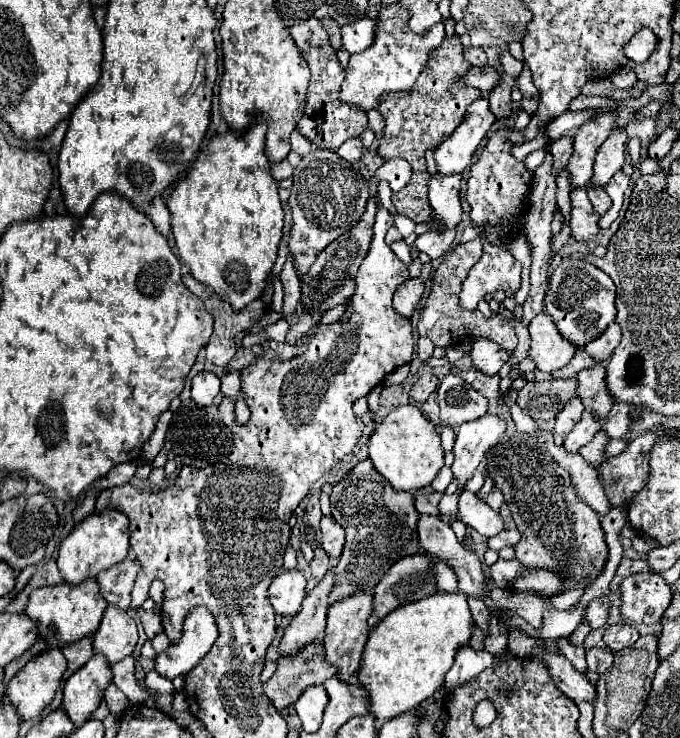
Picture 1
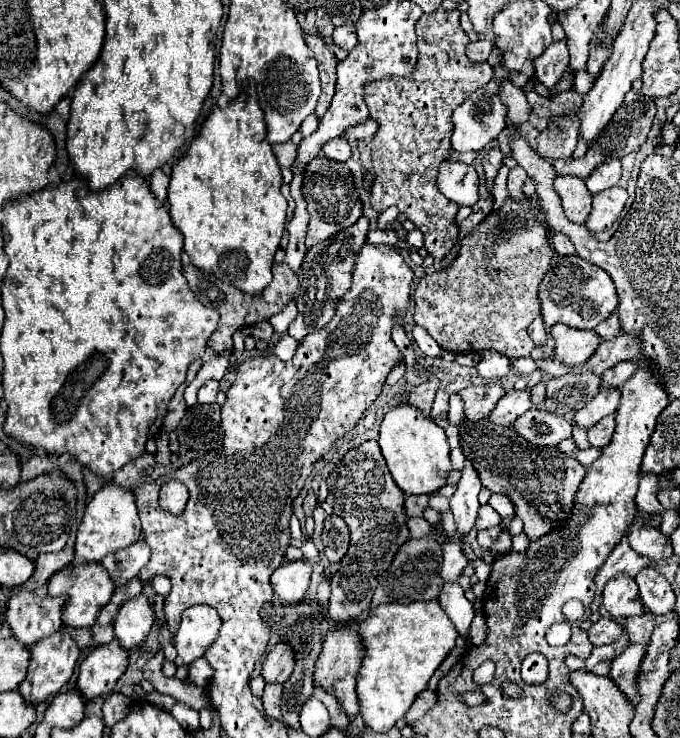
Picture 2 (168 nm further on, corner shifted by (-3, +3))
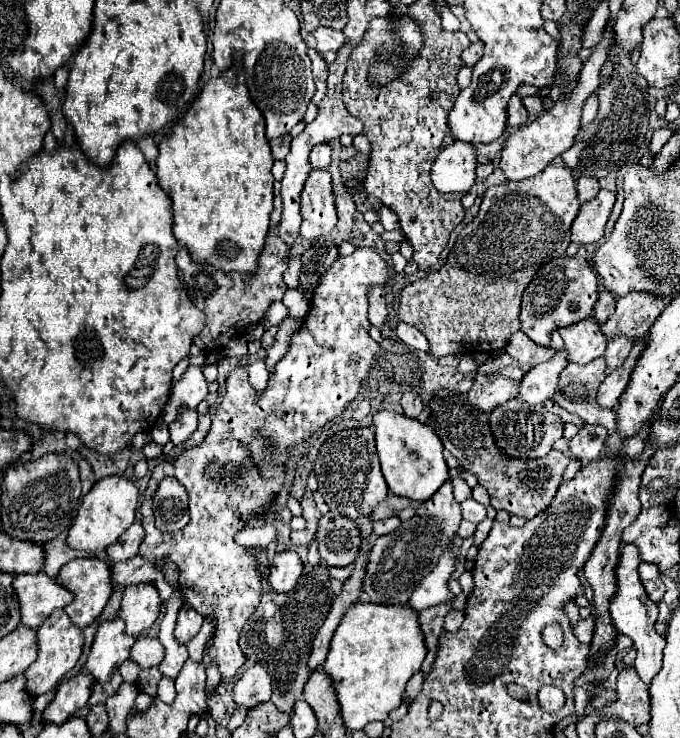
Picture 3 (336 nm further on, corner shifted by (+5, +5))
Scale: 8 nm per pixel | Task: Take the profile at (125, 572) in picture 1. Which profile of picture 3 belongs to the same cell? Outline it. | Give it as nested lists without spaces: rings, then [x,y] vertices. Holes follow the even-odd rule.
[[[136,519],[128,527],[128,531],[124,535],[120,535],[120,539],[106,549],[110,561],[120,563],[120,561],[132,559],[138,553],[138,547],[140,547],[142,539],[144,539],[144,529],[142,529],[142,523],[138,523],[138,519]]]

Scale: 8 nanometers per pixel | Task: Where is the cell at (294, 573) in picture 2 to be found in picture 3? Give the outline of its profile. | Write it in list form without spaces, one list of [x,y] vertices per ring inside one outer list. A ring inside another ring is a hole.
[[[296,551],[276,553],[276,557],[274,557],[272,565],[270,565],[268,583],[270,583],[270,587],[274,591],[286,593],[296,585],[300,575],[302,575],[302,561],[300,561]]]

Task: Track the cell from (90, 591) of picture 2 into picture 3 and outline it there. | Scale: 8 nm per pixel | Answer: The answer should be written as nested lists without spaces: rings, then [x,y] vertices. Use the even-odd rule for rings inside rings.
[[[86,557],[86,559],[74,559],[70,563],[66,563],[60,573],[56,575],[54,579],[58,585],[62,585],[64,589],[68,589],[72,595],[74,595],[74,601],[64,609],[68,613],[68,617],[72,619],[72,623],[80,629],[88,627],[90,623],[94,623],[104,605],[108,603],[110,599],[110,593],[112,593],[112,583],[110,583],[110,569],[104,561],[100,559],[94,559],[94,557]]]

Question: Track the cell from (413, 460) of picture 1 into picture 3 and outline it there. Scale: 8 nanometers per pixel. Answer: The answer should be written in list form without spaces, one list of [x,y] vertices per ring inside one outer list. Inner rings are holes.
[[[378,411],[374,415],[374,435],[382,473],[394,495],[404,495],[422,503],[430,499],[450,477],[450,469],[442,455],[442,441],[428,425],[420,423],[418,419],[410,419],[394,411]]]

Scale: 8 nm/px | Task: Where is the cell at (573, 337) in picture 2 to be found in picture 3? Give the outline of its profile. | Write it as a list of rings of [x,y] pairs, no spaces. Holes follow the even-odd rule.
[[[584,319],[582,323],[562,327],[558,329],[558,333],[564,339],[564,351],[570,363],[584,365],[604,355],[606,351],[606,339],[600,333],[600,325],[594,323],[594,319]]]

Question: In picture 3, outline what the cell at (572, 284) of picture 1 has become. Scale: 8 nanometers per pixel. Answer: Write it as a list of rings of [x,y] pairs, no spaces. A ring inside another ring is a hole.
[[[558,257],[542,265],[522,297],[520,323],[522,331],[536,339],[540,345],[550,345],[550,333],[554,329],[584,321],[592,315],[600,295],[600,283],[590,265],[578,257]]]

